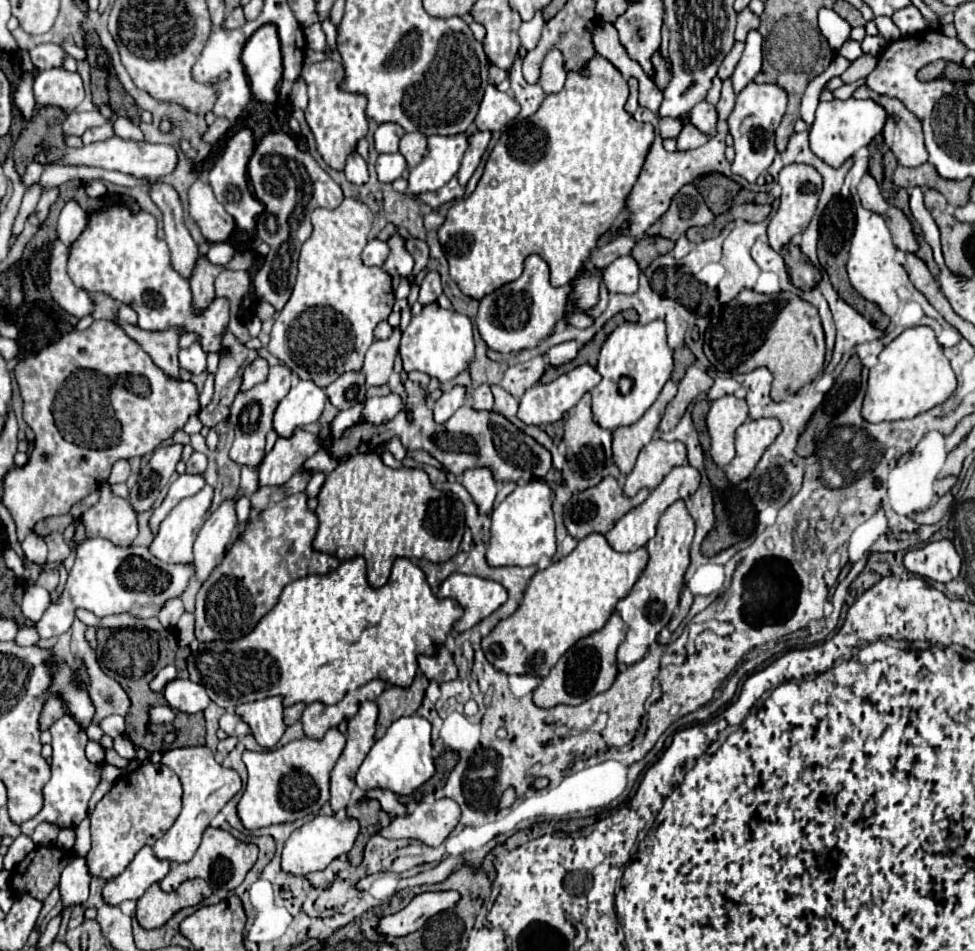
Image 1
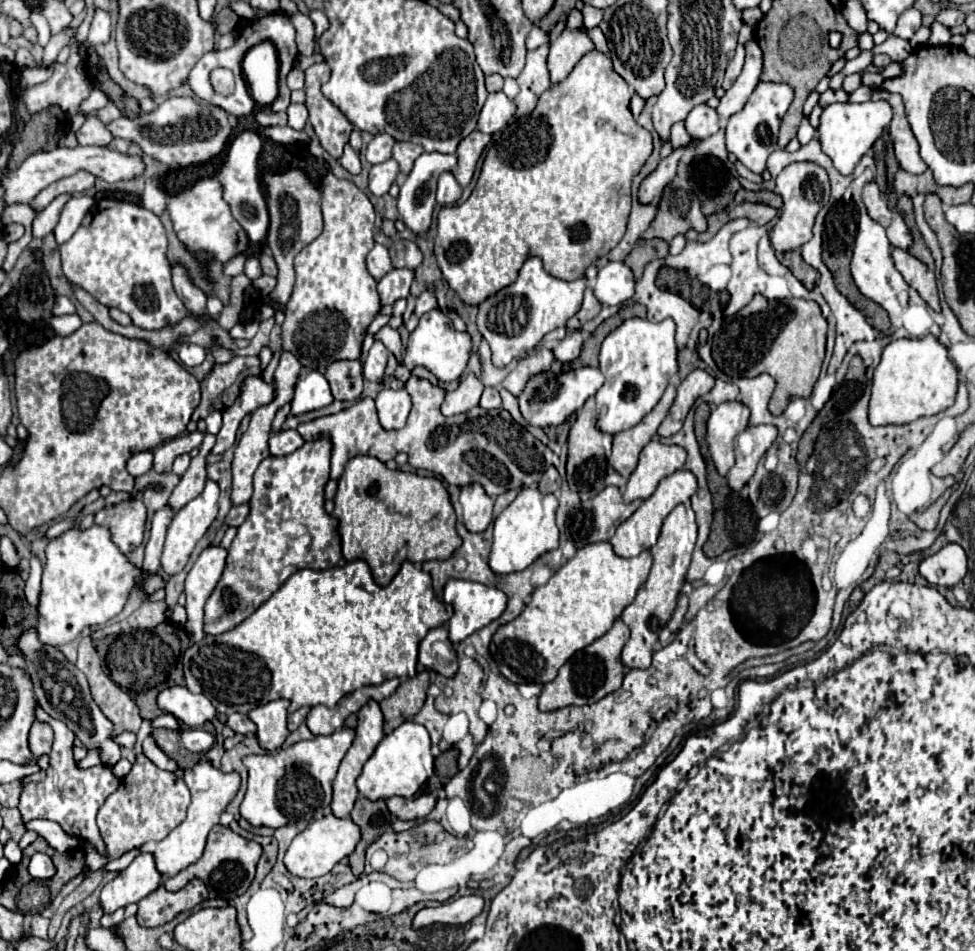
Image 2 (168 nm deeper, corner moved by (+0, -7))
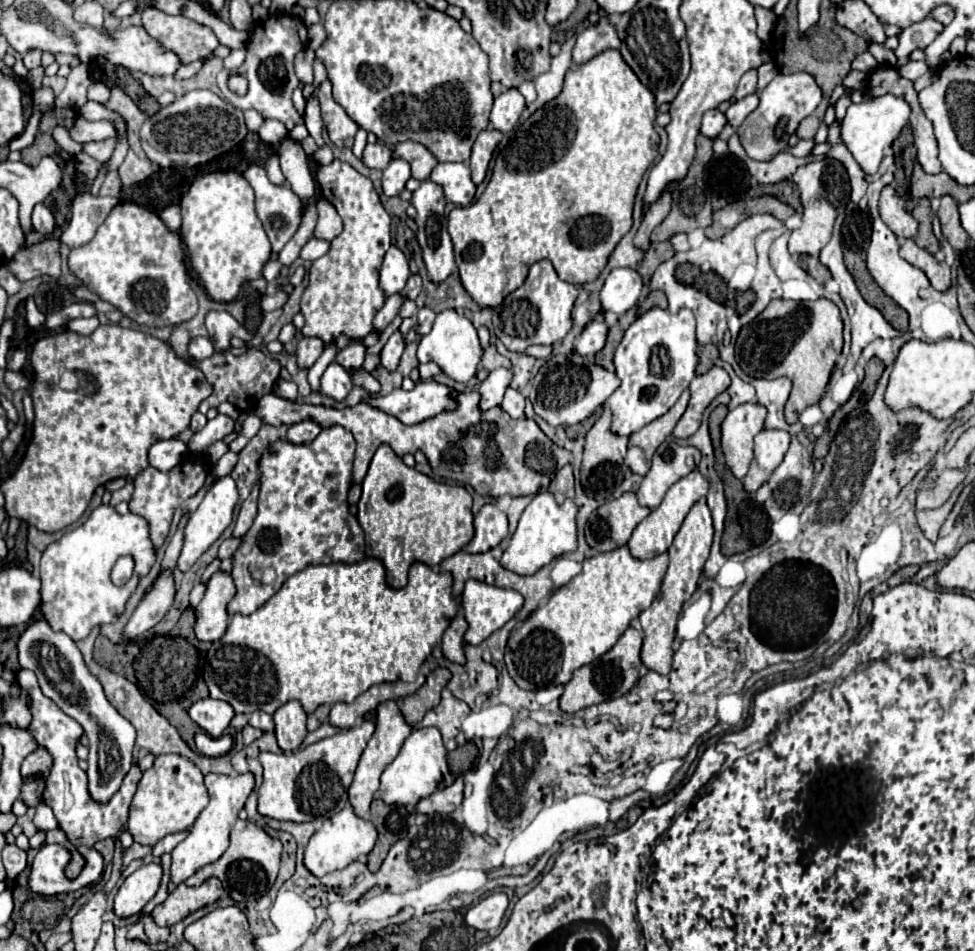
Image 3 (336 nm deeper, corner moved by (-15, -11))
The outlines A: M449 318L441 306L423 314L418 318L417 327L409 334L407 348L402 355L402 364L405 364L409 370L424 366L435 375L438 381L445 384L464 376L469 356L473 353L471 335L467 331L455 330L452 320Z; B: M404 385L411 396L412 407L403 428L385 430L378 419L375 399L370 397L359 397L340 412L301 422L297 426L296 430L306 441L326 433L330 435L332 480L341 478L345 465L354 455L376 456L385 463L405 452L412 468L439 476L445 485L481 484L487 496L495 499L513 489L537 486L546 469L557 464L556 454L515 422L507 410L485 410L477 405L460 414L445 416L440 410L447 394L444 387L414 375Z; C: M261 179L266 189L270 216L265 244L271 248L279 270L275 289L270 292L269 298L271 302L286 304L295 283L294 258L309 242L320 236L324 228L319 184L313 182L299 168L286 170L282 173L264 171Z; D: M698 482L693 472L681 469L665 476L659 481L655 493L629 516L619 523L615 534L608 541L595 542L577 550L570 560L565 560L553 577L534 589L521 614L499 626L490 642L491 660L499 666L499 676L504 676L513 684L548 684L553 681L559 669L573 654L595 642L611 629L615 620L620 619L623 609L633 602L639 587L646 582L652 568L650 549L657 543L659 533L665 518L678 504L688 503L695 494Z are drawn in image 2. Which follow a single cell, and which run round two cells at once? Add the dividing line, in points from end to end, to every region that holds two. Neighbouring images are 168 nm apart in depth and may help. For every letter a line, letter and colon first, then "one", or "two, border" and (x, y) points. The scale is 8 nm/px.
A: one
B: one
C: one
D: two, border (608, 541), (612, 549), (623, 557), (637, 555), (644, 549), (649, 550)

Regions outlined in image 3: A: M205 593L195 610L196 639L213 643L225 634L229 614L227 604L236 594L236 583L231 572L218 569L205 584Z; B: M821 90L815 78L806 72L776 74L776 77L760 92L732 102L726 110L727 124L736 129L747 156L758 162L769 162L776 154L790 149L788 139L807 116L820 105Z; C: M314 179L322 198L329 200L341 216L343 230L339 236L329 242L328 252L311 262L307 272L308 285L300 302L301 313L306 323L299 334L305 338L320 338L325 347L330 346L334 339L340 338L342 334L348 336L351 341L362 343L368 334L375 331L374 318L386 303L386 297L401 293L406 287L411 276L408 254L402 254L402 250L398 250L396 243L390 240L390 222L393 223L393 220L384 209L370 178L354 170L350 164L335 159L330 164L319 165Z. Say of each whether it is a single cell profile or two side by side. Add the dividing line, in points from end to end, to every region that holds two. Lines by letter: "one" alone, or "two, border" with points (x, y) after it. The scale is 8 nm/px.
A: one
B: two, border (759, 92), (757, 105), (736, 129)
C: two, border (393, 243), (385, 252), (379, 268), (379, 286), (386, 296)

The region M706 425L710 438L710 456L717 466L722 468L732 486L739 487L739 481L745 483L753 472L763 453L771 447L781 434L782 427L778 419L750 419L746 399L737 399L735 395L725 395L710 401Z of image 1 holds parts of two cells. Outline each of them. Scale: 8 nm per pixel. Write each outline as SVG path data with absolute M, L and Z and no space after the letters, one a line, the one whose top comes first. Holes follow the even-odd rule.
M725 395L710 401L706 418L710 456L717 466L725 468L735 457L735 432L749 418L746 399Z
M746 419L735 432L735 457L722 470L732 486L745 483L753 472L763 453L771 447L781 434L778 419Z

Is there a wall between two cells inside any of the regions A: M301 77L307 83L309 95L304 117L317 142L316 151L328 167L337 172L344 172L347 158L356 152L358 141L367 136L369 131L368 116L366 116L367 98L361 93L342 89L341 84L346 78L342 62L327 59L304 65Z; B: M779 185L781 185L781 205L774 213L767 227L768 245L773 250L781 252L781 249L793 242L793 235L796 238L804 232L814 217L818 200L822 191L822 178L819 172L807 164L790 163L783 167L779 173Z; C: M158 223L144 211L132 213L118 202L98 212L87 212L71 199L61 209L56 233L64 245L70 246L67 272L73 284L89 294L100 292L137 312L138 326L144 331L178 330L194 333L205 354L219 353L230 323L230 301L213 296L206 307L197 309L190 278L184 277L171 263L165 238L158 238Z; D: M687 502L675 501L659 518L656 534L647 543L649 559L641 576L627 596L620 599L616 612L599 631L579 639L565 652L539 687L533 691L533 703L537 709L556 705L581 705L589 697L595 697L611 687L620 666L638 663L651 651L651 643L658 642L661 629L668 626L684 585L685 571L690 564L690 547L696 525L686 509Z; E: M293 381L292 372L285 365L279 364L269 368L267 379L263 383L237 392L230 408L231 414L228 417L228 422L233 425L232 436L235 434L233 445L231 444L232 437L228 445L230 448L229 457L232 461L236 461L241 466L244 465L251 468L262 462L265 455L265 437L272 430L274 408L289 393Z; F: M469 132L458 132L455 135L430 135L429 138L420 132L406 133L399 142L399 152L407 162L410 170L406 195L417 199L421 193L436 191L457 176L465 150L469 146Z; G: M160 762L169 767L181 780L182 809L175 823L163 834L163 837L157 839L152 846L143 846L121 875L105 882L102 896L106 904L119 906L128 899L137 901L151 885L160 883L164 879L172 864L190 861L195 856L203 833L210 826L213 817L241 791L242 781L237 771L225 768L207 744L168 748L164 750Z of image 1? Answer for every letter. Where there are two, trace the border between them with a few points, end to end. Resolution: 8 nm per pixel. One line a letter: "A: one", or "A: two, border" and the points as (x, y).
A: one
B: one
C: two, border (89, 214), (86, 226), (69, 245)
D: two, border (617, 611), (617, 614), (627, 628), (624, 638), (615, 651), (615, 659), (620, 665)
E: one
F: two, border (428, 138), (428, 150), (410, 170)
G: two, border (152, 846), (151, 850), (158, 858), (166, 859), (172, 863)

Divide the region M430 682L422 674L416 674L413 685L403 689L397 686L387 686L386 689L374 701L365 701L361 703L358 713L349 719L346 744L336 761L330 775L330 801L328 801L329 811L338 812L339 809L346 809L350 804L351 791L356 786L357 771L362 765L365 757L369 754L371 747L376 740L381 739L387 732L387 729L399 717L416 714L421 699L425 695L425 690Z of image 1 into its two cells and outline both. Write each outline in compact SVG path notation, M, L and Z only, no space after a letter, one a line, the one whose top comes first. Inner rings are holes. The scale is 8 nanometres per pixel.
M418 673L413 680L413 685L407 689L387 686L375 700L378 707L378 719L374 739L381 739L390 725L399 717L416 714L429 684L429 680Z
M374 701L361 703L358 713L349 719L345 748L341 752L330 775L330 801L328 801L327 804L329 805L329 811L331 811L331 813L338 812L339 809L345 810L350 804L351 791L353 791L353 787L356 786L357 771L376 741L374 736L377 719L378 707Z

